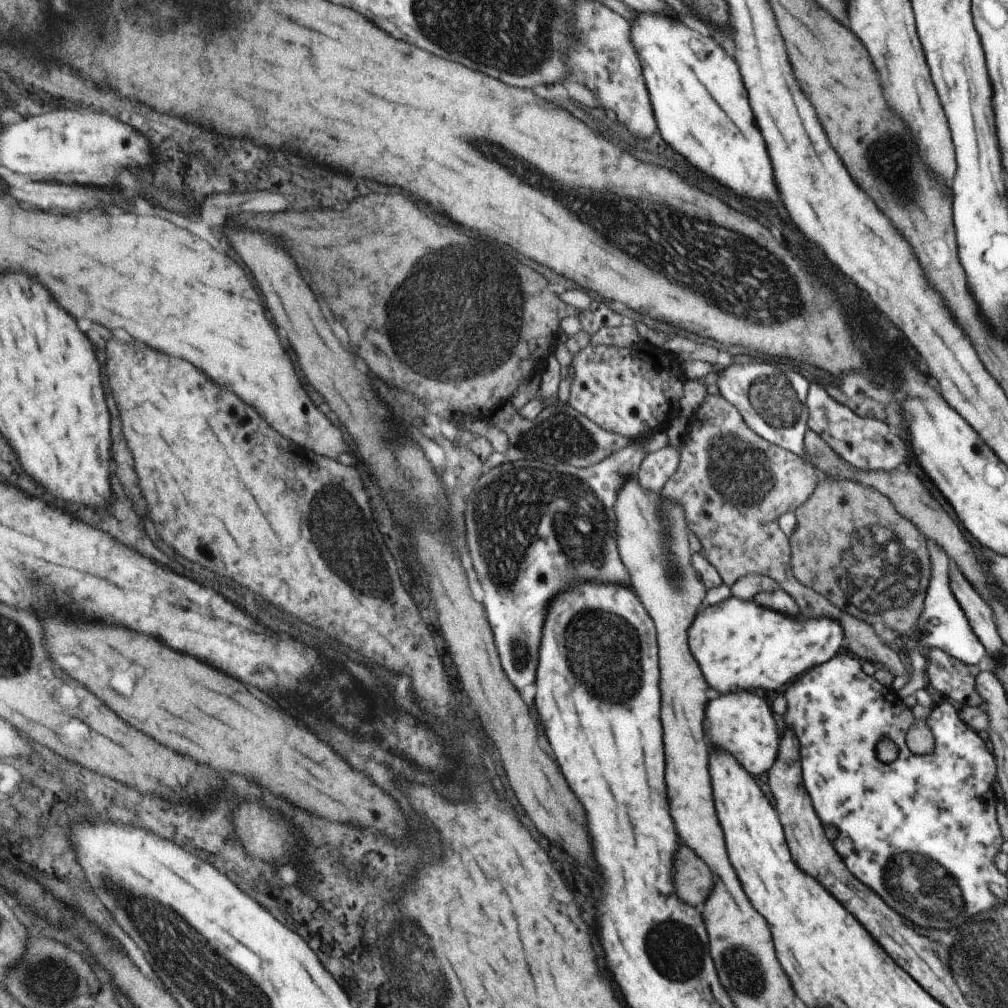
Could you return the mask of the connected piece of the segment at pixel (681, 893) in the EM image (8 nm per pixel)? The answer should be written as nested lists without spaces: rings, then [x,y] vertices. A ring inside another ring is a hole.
[[[685,846],[677,850],[677,858],[673,858],[673,886],[677,886],[675,894],[689,906],[703,904],[711,896],[715,880],[711,871]]]

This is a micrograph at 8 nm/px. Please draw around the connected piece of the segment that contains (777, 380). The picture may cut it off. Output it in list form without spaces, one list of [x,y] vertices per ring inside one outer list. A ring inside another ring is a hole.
[[[771,362],[730,363],[715,374],[717,392],[740,411],[744,422],[753,431],[767,442],[802,458],[802,421],[808,417],[805,402],[808,388],[807,380],[801,374],[793,374],[793,370],[789,370],[785,364],[781,366]],[[791,376],[799,376],[799,384],[791,380]]]

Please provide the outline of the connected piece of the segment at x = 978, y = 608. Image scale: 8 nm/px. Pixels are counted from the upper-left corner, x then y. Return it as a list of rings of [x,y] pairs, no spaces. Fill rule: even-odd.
[[[948,562],[948,587],[961,607],[971,630],[986,650],[989,660],[1005,655],[1005,646],[1000,639],[996,627],[991,622],[991,612],[987,604],[977,595],[971,584],[963,578],[957,565]]]

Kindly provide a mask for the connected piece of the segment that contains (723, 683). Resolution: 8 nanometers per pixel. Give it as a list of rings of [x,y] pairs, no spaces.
[[[737,597],[716,605],[706,605],[688,629],[688,648],[697,654],[709,686],[719,694],[735,690],[777,690],[801,672],[827,662],[845,650],[841,625],[833,619],[795,619]]]

